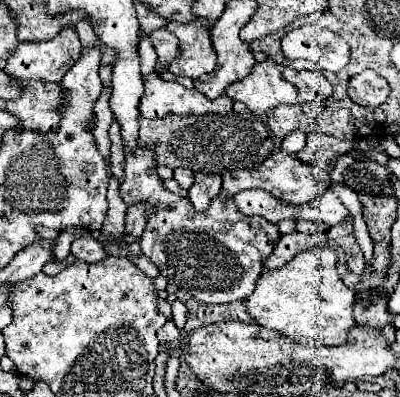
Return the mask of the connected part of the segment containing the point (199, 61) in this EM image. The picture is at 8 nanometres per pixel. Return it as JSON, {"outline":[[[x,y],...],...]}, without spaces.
{"outline":[[[201,18],[187,24],[169,22],[163,28],[179,38],[181,48],[181,54],[167,66],[171,74],[195,80],[215,68],[215,52],[211,50],[209,26]]]}

